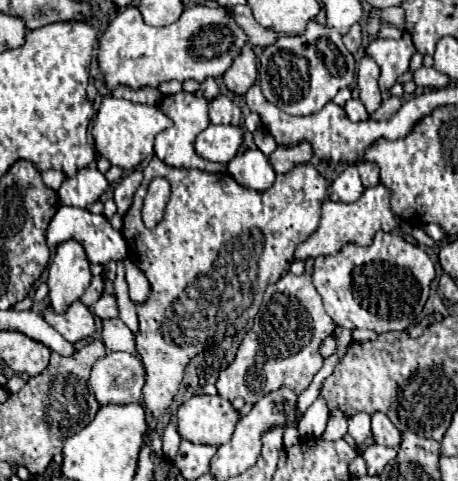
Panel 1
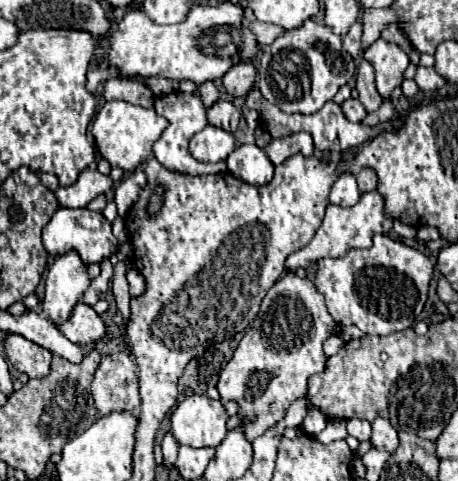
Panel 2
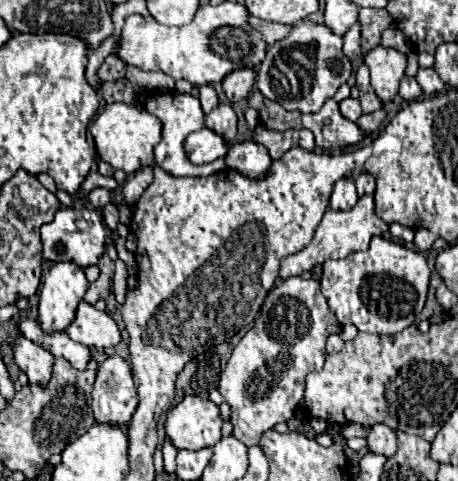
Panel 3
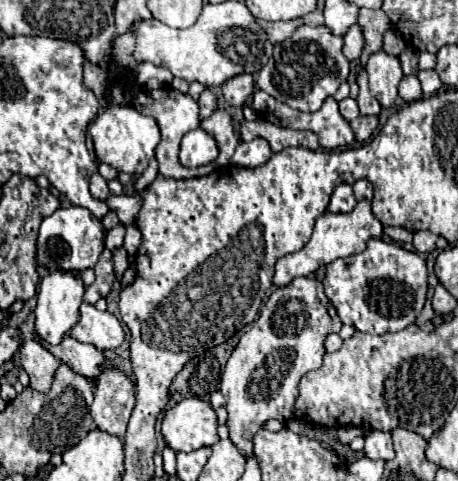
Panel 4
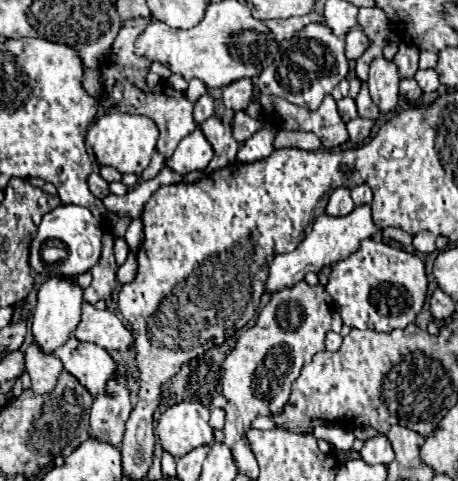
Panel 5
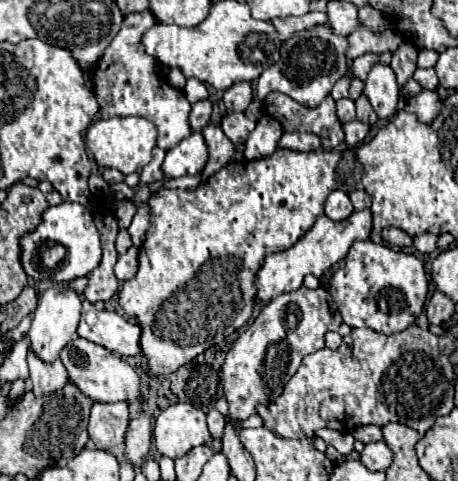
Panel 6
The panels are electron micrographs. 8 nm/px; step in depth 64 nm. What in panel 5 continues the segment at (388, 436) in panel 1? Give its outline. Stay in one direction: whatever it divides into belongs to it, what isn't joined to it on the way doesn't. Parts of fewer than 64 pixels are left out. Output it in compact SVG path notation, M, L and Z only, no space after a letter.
M384 434L366 440L360 454L366 464L390 464L394 460L392 446L388 444L388 438Z

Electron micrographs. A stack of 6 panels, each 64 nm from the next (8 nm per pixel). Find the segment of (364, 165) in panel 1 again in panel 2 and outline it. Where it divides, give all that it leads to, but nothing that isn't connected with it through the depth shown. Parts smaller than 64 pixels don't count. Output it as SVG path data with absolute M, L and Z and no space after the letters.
M362 168L360 174L358 174L358 188L360 192L370 192L370 190L376 190L376 184L378 184L378 176L372 168Z

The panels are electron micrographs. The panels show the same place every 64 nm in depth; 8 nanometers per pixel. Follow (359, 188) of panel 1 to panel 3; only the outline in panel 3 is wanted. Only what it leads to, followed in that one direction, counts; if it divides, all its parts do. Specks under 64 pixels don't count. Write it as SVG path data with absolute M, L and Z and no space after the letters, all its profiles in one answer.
M342 178L336 182L332 196L330 196L330 208L332 210L350 210L358 202L356 196L356 186L352 180Z

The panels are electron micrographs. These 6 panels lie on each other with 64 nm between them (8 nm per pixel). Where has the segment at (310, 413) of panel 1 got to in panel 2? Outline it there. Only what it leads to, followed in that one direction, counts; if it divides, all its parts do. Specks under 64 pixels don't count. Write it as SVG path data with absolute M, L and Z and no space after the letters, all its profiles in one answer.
M310 408L310 412L306 414L304 422L302 422L302 430L306 434L312 434L312 436L318 436L324 428L326 428L326 416L318 410L318 408Z

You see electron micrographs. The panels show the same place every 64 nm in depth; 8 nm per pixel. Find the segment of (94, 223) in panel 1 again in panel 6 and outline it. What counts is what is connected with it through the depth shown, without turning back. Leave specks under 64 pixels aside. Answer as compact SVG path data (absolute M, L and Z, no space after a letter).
M60 202L50 206L36 230L20 236L20 262L28 278L36 282L56 282L64 284L80 276L88 276L102 260L100 234L94 226L90 210L82 204Z

